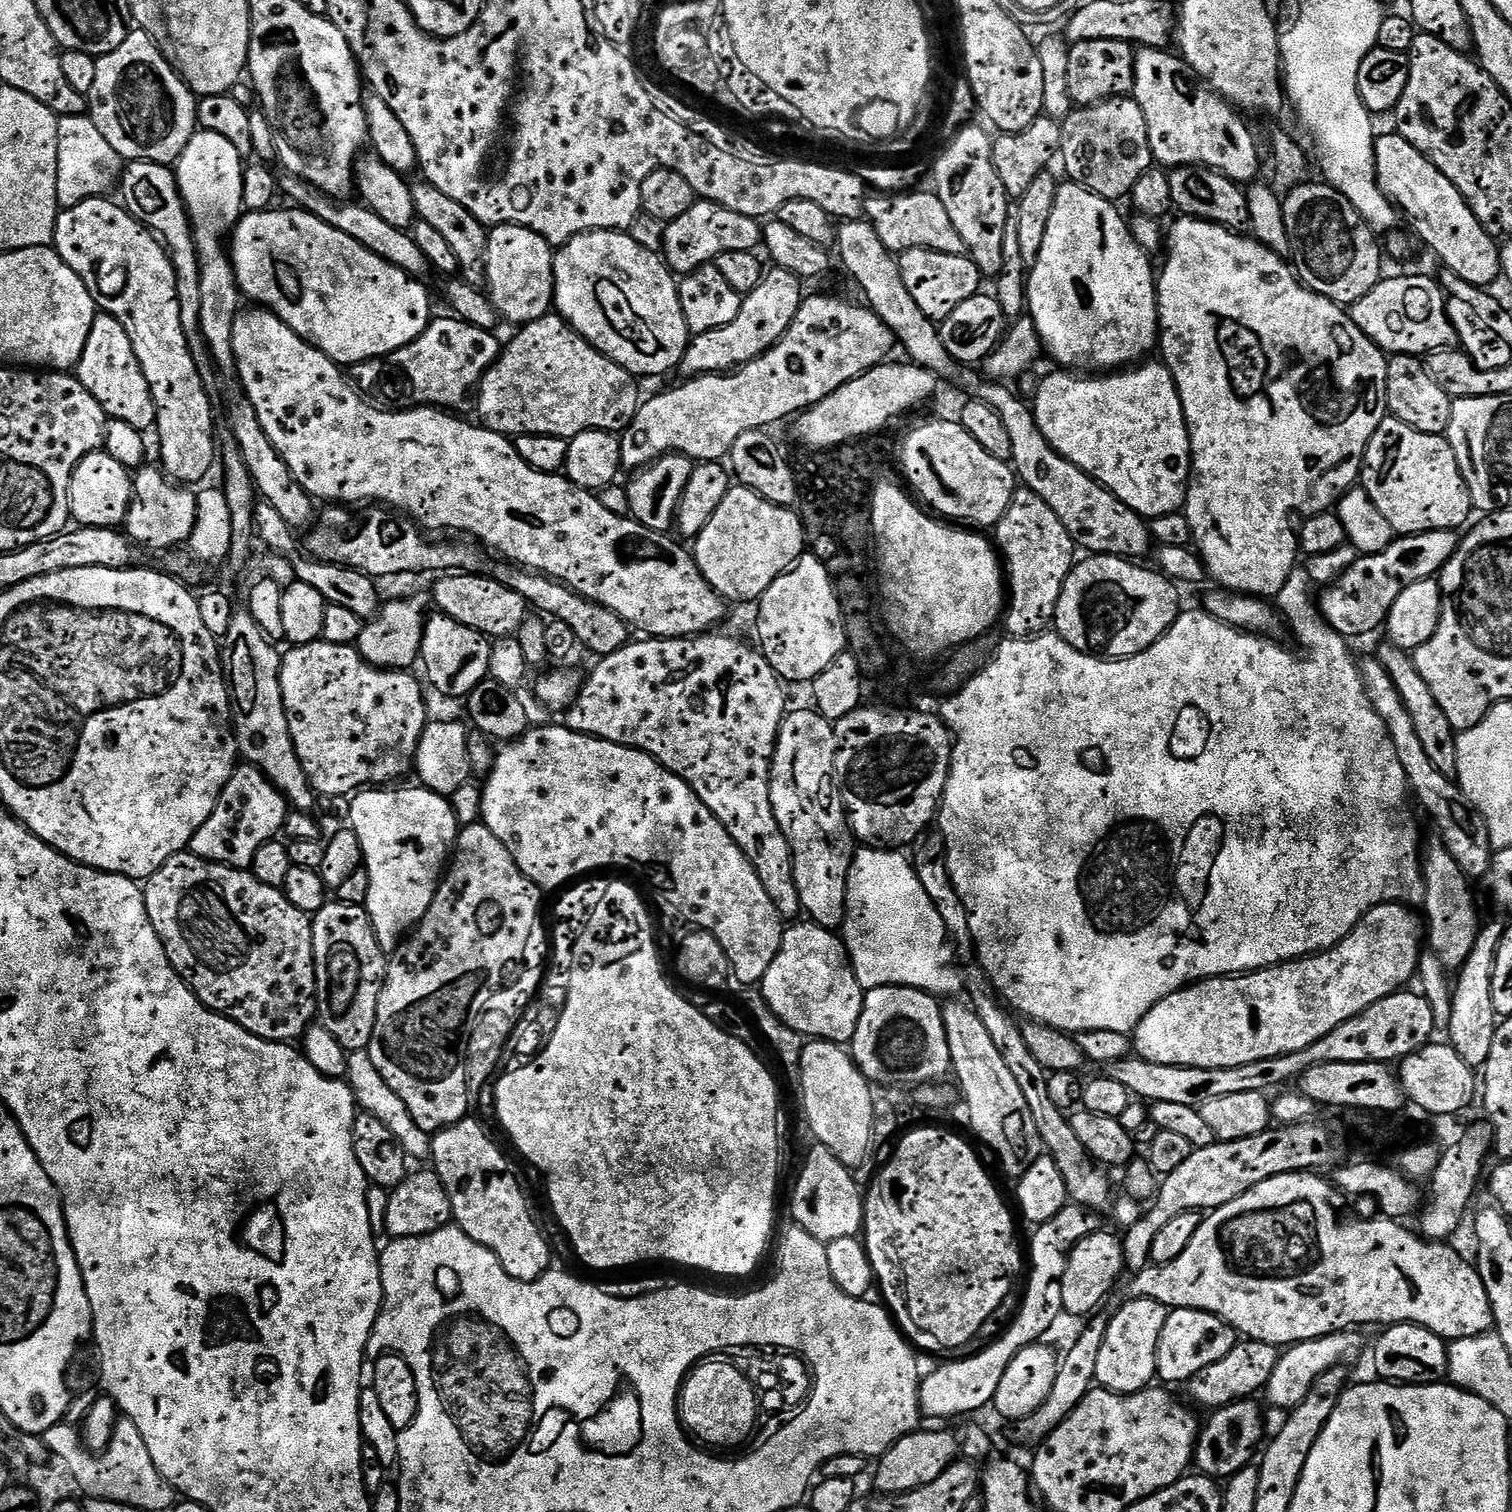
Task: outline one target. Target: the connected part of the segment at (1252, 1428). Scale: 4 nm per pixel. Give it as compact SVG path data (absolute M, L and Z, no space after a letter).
M1252 1398L1239 1400L1224 1408L1215 1409L1209 1415L1212 1417L1209 1418L1208 1424L1206 1420L1196 1438L1194 1468L1199 1475L1209 1476L1217 1482L1227 1482L1234 1474L1249 1467L1257 1459L1258 1452L1255 1452L1255 1448L1259 1449L1265 1440L1264 1412L1255 1404L1256 1402Z

